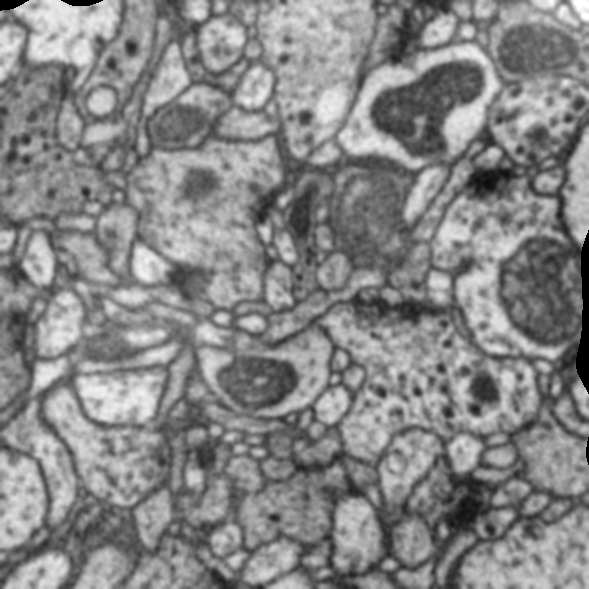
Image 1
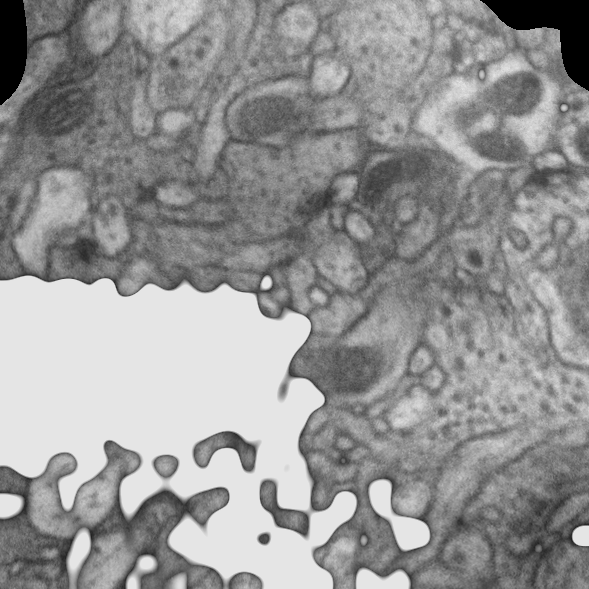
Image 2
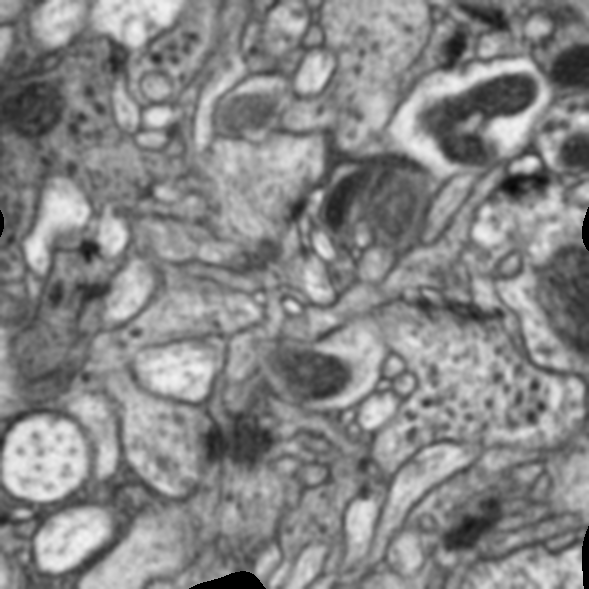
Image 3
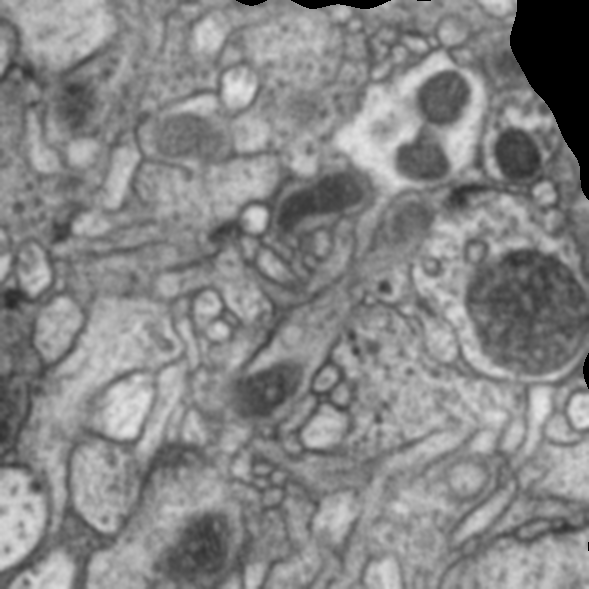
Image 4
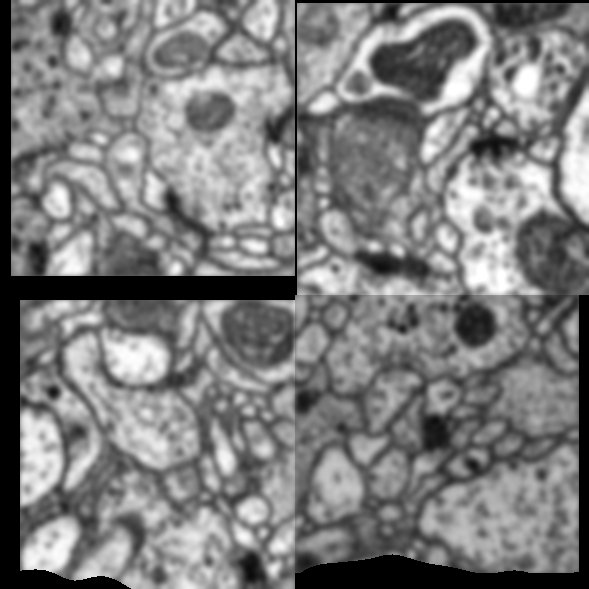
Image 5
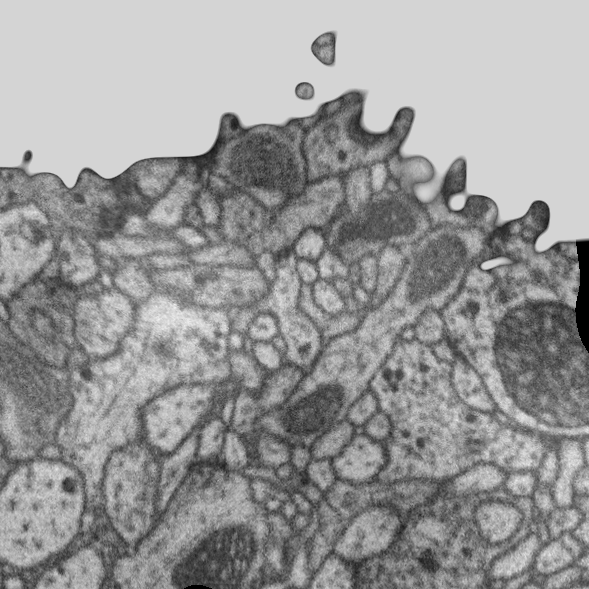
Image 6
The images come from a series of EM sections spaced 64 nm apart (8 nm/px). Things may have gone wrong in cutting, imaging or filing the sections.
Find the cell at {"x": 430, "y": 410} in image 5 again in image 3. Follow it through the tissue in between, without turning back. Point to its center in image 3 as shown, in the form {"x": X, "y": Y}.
{"x": 497, "y": 457}

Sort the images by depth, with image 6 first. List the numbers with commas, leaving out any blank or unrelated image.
6, 4, 2, 3, 1, 5

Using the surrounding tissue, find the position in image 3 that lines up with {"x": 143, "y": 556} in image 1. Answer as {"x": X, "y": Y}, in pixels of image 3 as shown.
{"x": 189, "y": 557}

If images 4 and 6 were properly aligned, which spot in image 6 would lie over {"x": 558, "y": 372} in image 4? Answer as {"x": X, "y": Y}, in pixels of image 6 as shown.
{"x": 588, "y": 426}

